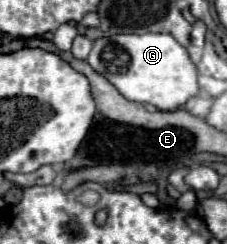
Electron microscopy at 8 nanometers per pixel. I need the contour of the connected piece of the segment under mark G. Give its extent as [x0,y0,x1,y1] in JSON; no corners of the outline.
[88,34,198,110]

